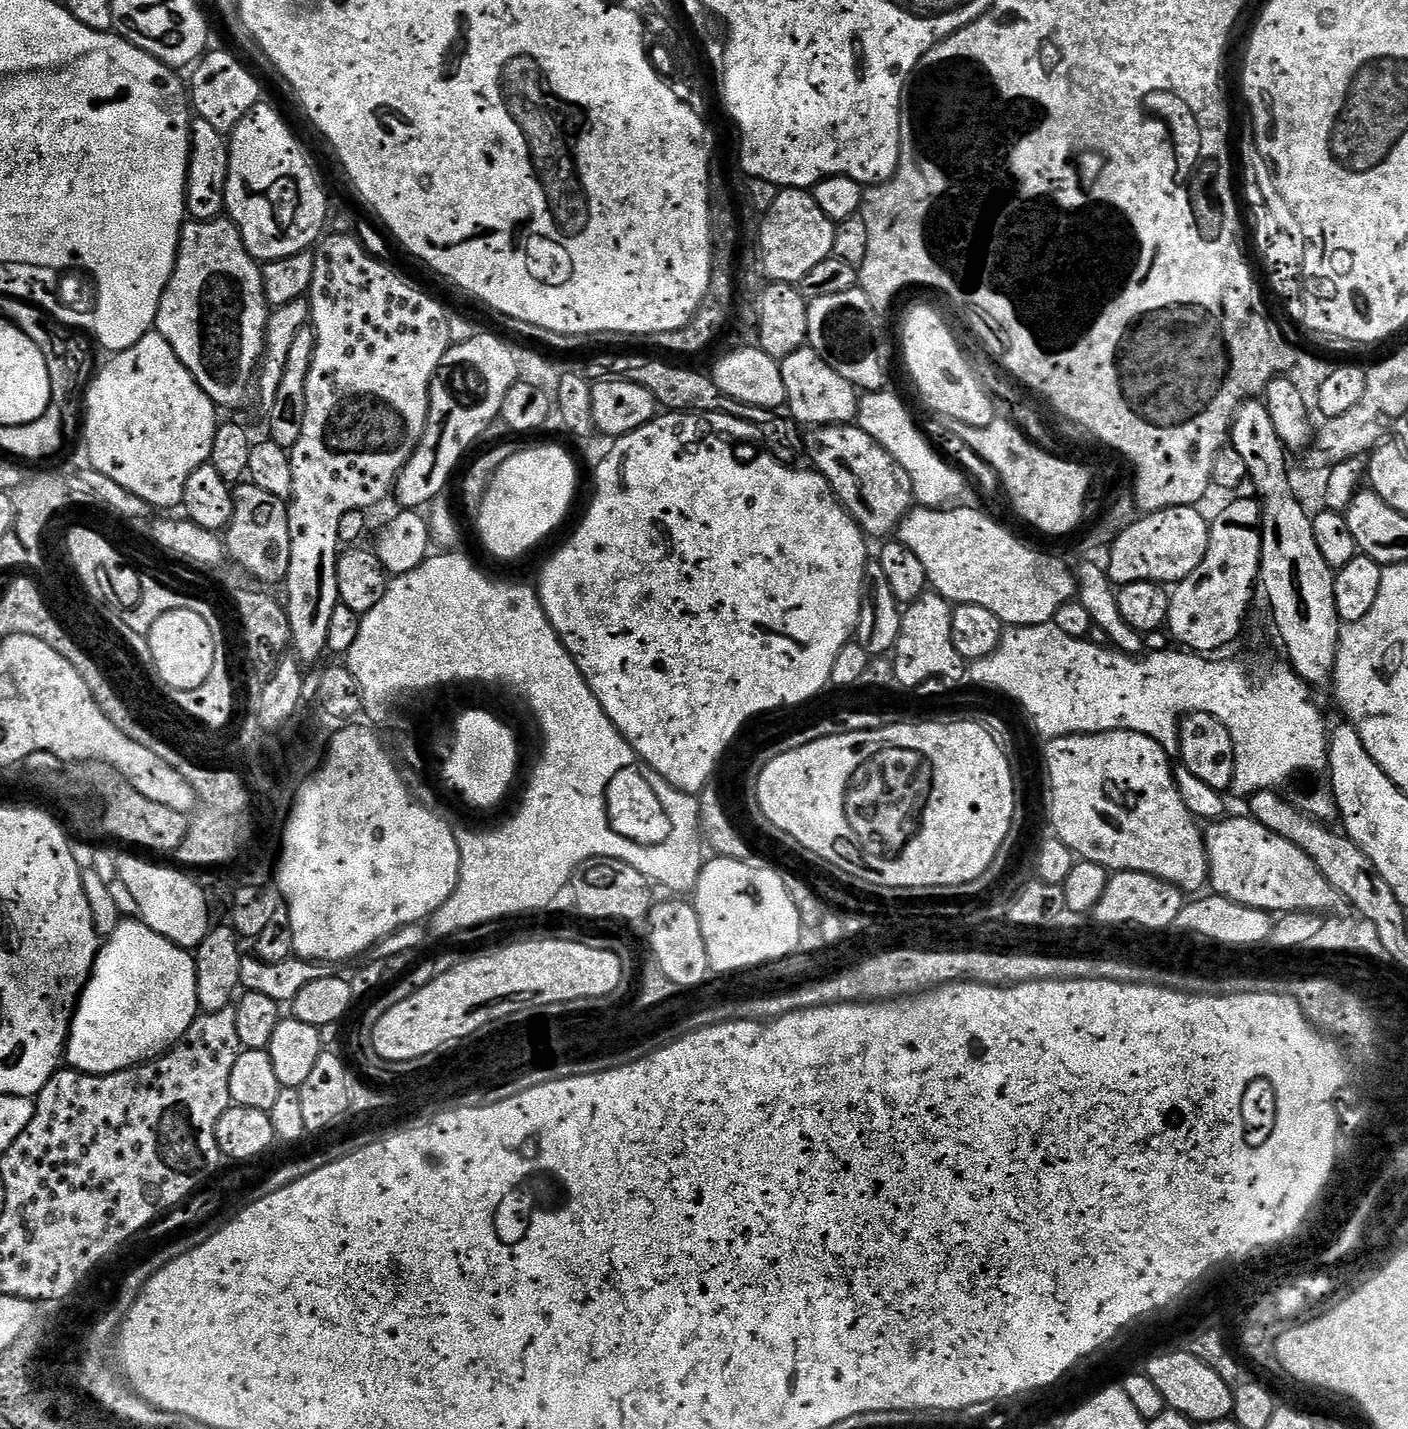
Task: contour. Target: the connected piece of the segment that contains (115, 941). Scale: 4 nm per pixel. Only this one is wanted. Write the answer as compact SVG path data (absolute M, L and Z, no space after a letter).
M133 918L133 920L121 919L120 925L114 930L114 934L101 943L92 972L88 975L88 983L85 984L83 992L80 993L80 999L76 1002L76 1011L72 1013L72 1024L68 1028L67 1067L91 1076L105 1076L106 1074L121 1072L127 1068L134 1068L138 1064L146 1064L171 1048L173 1044L177 1044L186 1034L186 1030L190 1030L190 1026L196 1021L199 1012L195 955L189 949L179 948L174 942L162 938L162 934L154 934L154 930L150 930L150 926L146 926L144 921L139 918Z

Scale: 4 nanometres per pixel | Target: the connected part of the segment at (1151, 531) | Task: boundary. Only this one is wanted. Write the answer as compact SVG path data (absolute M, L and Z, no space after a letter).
M1178 506L1163 508L1141 515L1124 528L1107 549L1106 571L1113 585L1150 582L1161 586L1175 586L1187 578L1206 557L1209 521L1199 507Z

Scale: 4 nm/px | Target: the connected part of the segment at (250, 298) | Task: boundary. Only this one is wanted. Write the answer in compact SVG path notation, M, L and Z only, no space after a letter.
M231 220L185 223L176 268L160 299L154 328L170 342L182 366L221 409L247 402L264 356L270 305L260 270Z

